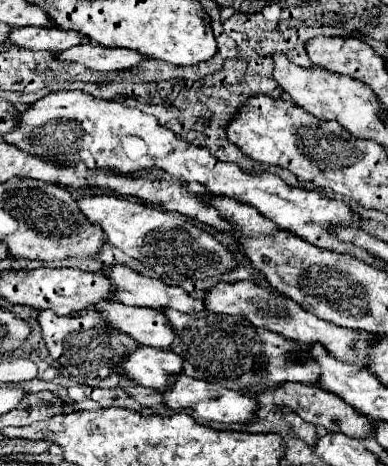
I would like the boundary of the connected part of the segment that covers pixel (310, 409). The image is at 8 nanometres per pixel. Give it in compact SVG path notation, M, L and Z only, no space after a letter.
M286 384L286 386L278 386L278 390L268 390L264 394L258 396L258 402L260 406L272 406L272 404L284 404L288 408L292 408L302 420L310 422L310 424L316 424L320 428L324 428L326 432L342 432L350 438L372 438L372 422L362 416L358 410L354 410L348 402L344 402L340 396L328 392L328 390L322 390L318 386L298 386L298 384Z

